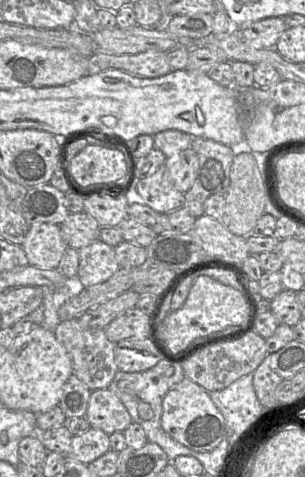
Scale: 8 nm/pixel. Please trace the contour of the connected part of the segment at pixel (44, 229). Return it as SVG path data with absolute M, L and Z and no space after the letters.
M49 223L30 225L21 245L29 265L42 270L58 269L68 248L60 226Z

